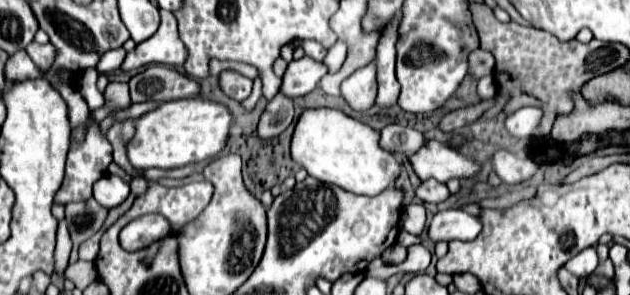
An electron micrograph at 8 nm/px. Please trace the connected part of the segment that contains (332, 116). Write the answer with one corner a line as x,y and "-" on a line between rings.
329,107
305,109
299,115
291,137
291,157
311,177
339,185
351,193
367,195
377,195
395,185
401,169
397,159
379,147
379,133
375,129

